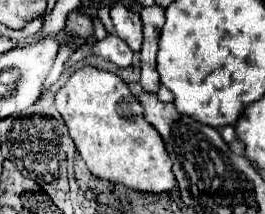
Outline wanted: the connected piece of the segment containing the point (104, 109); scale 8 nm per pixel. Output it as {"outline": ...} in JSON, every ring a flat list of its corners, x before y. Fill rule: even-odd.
{"outline":[[94,66,76,70,58,90,56,110,64,118,80,156,94,176,144,192,164,192,176,186,164,140,144,120,140,102,116,74]]}

